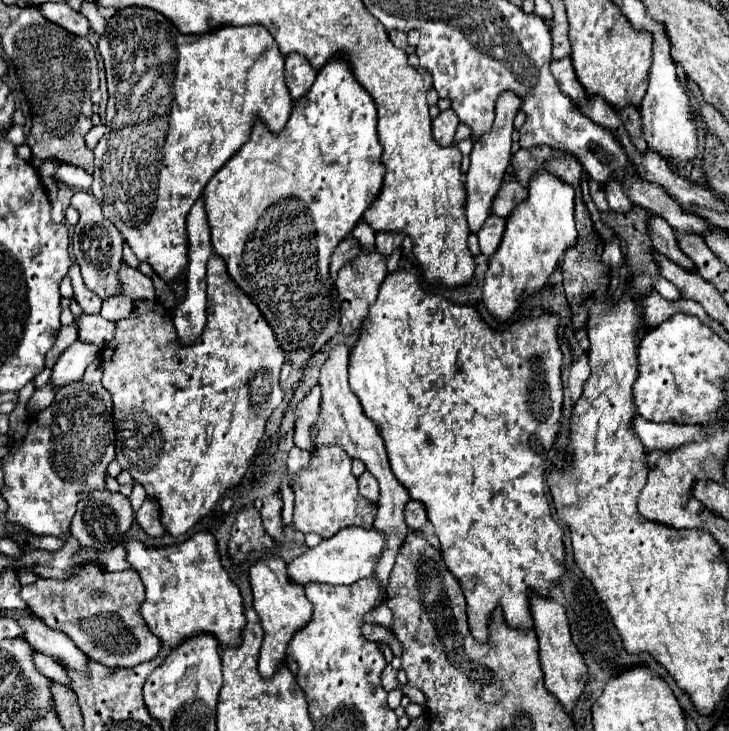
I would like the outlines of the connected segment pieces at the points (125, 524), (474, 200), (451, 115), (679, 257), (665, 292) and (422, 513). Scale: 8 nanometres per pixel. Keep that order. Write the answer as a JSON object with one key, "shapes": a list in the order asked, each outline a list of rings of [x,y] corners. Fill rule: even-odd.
{"shapes":[[[[92,492],[86,500],[78,504],[70,532],[82,546],[92,546],[98,552],[102,552],[122,544],[132,522],[134,522],[134,512],[126,496],[122,496],[120,492]]],[[[504,92],[500,94],[498,102],[496,102],[496,120],[492,124],[492,128],[480,136],[480,140],[474,142],[472,154],[470,154],[470,170],[466,174],[466,202],[464,202],[464,210],[466,210],[466,222],[470,232],[478,232],[484,222],[488,220],[488,216],[492,214],[492,202],[500,190],[502,178],[506,168],[510,166],[510,146],[512,146],[512,132],[514,132],[514,116],[520,110],[520,98],[516,98],[516,94],[512,92]]],[[[444,110],[432,120],[432,134],[442,146],[450,146],[454,142],[454,132],[458,126],[458,116],[454,110]]],[[[652,214],[650,216],[650,226],[648,226],[648,234],[650,234],[650,240],[652,240],[652,246],[662,252],[664,256],[668,256],[674,264],[682,266],[684,270],[688,272],[696,272],[696,266],[694,262],[684,256],[676,244],[676,234],[672,232],[672,228],[668,228],[668,222],[658,216],[658,214]]],[[[664,276],[654,278],[654,280],[652,280],[652,286],[654,286],[666,300],[680,300],[678,288],[676,288],[672,282],[668,282]]],[[[410,500],[406,504],[406,510],[404,510],[404,516],[406,516],[406,522],[408,522],[408,528],[410,530],[422,530],[428,522],[428,516],[426,516],[426,510],[420,502],[416,500]]]]}

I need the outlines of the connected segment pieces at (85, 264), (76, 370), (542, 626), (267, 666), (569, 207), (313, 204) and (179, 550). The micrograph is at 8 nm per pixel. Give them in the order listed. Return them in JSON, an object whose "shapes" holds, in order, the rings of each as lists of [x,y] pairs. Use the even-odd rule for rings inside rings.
{"shapes":[[[[76,192],[72,196],[72,206],[80,212],[80,222],[74,228],[72,246],[74,246],[74,258],[76,258],[76,262],[78,262],[80,270],[82,270],[84,284],[88,286],[88,290],[96,292],[100,298],[118,296],[122,292],[118,272],[120,272],[120,266],[122,266],[124,238],[120,236],[120,232],[116,230],[116,226],[110,220],[104,222],[106,218],[104,218],[100,202],[94,198],[94,194]]],[[[76,340],[72,346],[68,346],[60,360],[56,362],[54,370],[52,370],[52,382],[62,388],[68,382],[76,382],[82,380],[86,366],[96,360],[100,356],[100,348],[96,344],[90,342],[82,342]]],[[[534,594],[530,596],[530,604],[532,604],[534,622],[536,622],[538,642],[540,642],[540,662],[542,662],[542,670],[546,676],[546,688],[550,694],[556,696],[556,700],[562,704],[562,708],[568,714],[572,714],[580,696],[584,696],[584,688],[588,682],[588,666],[572,642],[570,626],[566,620],[566,610],[558,602],[554,602],[550,598],[540,598]]],[[[280,558],[272,560],[258,560],[250,568],[250,584],[254,594],[254,610],[258,612],[264,628],[264,644],[260,652],[260,664],[258,670],[264,678],[272,678],[278,670],[278,666],[286,660],[286,648],[292,636],[312,620],[312,602],[306,598],[304,588],[292,584],[286,578],[286,562]]],[[[538,172],[530,182],[528,194],[528,200],[518,204],[516,212],[508,216],[500,248],[490,258],[484,280],[484,304],[498,322],[508,322],[512,318],[524,292],[534,296],[548,286],[552,272],[560,266],[566,250],[576,246],[578,238],[572,186],[566,186],[550,172]]],[[[334,60],[324,66],[324,72],[318,72],[314,88],[294,106],[284,132],[274,136],[264,124],[256,124],[250,142],[204,188],[202,196],[214,252],[226,262],[236,286],[254,300],[272,326],[288,364],[296,368],[306,368],[312,354],[318,354],[340,330],[340,302],[330,278],[330,256],[380,194],[384,180],[384,166],[378,160],[380,152],[372,96],[356,84],[348,64]],[[286,200],[296,200],[296,208],[272,208]]],[[[198,532],[188,542],[166,548],[146,548],[142,542],[130,540],[126,550],[128,562],[138,570],[146,588],[142,618],[150,632],[162,640],[162,646],[176,648],[196,634],[212,634],[222,650],[240,644],[246,626],[242,596],[222,568],[210,532]]]]}

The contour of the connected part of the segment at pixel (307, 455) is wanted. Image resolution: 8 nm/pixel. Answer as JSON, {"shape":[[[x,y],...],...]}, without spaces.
{"shape":[[[294,446],[288,454],[288,478],[292,480],[300,470],[310,466],[310,460],[312,460],[312,452]]]}

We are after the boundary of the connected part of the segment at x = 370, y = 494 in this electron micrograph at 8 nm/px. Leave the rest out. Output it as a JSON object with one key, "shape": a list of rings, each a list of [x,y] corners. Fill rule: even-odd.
{"shape":[[[368,470],[358,478],[358,486],[360,486],[360,494],[366,500],[370,500],[370,502],[378,500],[378,480]]]}

